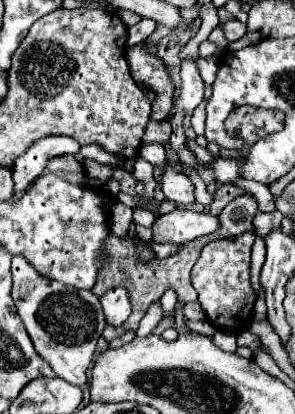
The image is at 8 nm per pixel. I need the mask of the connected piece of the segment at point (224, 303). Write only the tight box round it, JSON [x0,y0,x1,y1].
[191,231,257,335]

